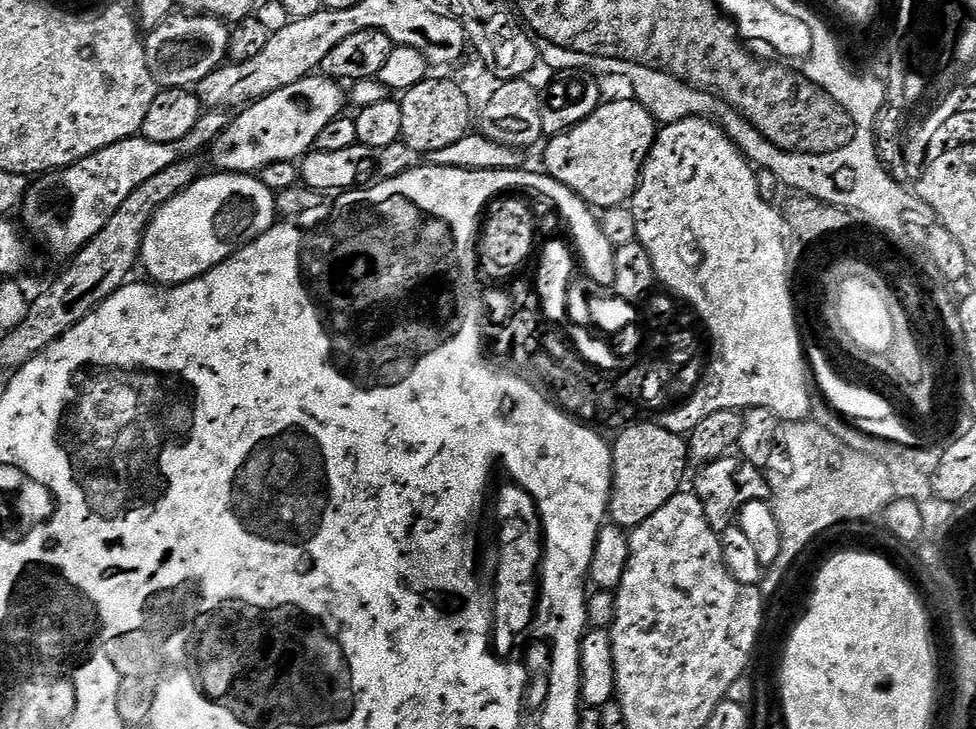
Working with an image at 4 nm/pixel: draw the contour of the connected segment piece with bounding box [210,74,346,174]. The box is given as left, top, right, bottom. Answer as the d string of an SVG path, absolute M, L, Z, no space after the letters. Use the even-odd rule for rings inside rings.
M313 74L305 76L304 79L286 86L282 90L274 90L261 100L253 100L243 110L235 113L234 119L224 127L224 133L211 144L210 153L212 152L213 162L217 164L215 167L222 172L256 174L270 162L299 161L313 151L318 134L322 134L322 129L329 122L334 122L334 118L345 111L346 92L340 88L343 87L337 81Z

